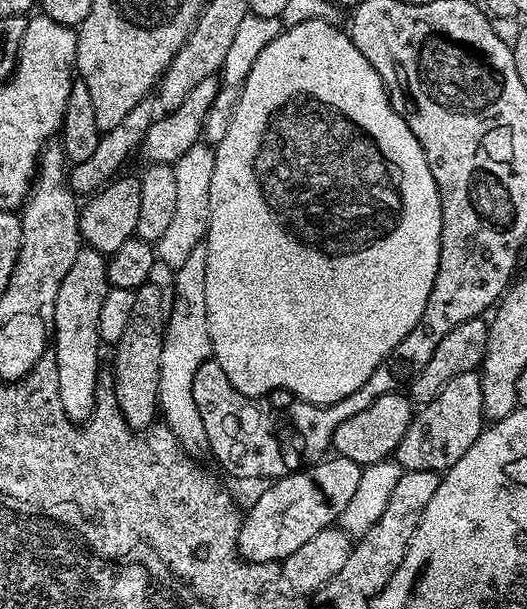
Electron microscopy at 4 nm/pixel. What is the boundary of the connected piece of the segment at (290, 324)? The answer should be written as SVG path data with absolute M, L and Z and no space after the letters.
M323 18L306 20L304 24L289 26L287 29L281 30L280 36L274 41L270 41L270 45L266 45L266 49L262 49L262 53L254 61L250 73L244 78L244 86L240 88L240 100L236 106L234 117L226 129L226 137L222 137L222 141L215 144L214 147L216 160L214 161L214 177L210 177L210 209L208 210L208 234L206 236L208 244L206 321L210 329L214 362L222 365L222 373L226 373L230 385L234 385L234 389L238 389L244 395L260 397L263 396L263 391L276 391L279 387L285 387L286 390L293 391L296 397L313 405L336 403L342 397L354 393L354 389L358 389L358 385L362 385L362 381L366 381L370 377L370 373L374 373L374 369L378 369L378 365L391 353L394 345L398 345L398 341L402 341L402 337L406 337L406 333L410 333L410 329L414 329L414 325L418 325L418 321L422 321L422 312L426 309L426 301L430 301L430 289L434 289L434 277L438 273L440 234L442 233L442 201L438 193L438 185L434 181L434 173L430 173L430 165L426 161L426 153L422 149L418 137L414 137L414 133L410 133L410 125L406 125L404 118L392 106L384 82L380 80L380 75L374 69L374 65L370 61L366 61L366 57L362 57L362 53L354 45L351 34L347 30L339 31L332 23L334 22Z

